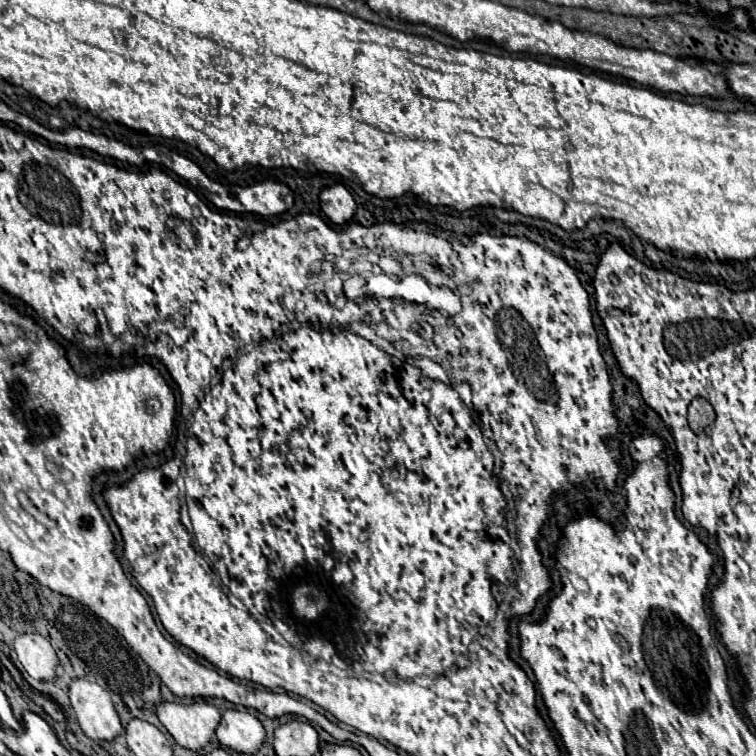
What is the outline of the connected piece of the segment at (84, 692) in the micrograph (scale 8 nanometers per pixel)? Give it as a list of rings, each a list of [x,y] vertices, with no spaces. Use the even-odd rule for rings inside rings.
[[[75,679],[69,691],[77,723],[89,739],[111,741],[123,731],[111,697],[101,685],[87,679]]]

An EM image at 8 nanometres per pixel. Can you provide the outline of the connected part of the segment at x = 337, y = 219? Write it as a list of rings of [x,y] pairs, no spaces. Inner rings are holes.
[[[341,183],[331,185],[331,187],[325,187],[319,193],[319,205],[321,205],[323,213],[335,225],[345,225],[347,221],[351,221],[355,209],[357,209],[351,193]]]

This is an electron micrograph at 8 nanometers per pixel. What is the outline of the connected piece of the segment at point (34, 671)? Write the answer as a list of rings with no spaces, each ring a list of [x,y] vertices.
[[[25,633],[17,635],[15,639],[15,653],[19,661],[23,663],[25,671],[39,681],[53,681],[57,677],[55,667],[59,665],[59,659],[51,647],[51,643],[37,635],[37,633]]]

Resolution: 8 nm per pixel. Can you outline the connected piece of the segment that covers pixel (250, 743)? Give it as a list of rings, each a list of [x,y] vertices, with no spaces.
[[[229,709],[223,713],[221,725],[217,727],[217,739],[237,753],[255,755],[265,741],[265,729],[255,715]]]

